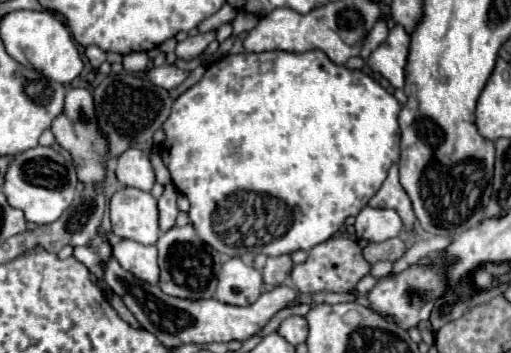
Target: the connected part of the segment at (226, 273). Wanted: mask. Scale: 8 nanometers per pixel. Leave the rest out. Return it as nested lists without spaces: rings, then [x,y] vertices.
[[[230,258],[218,276],[216,298],[226,304],[246,306],[258,300],[262,284],[262,274],[254,266],[244,264],[240,258]]]

